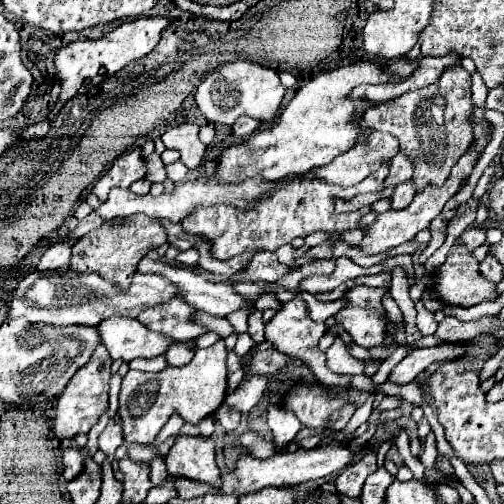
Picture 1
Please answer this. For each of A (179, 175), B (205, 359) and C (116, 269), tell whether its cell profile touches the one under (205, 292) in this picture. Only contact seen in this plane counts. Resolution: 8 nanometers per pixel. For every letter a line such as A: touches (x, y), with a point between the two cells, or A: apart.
A: apart
B: apart
C: touches (138, 263)

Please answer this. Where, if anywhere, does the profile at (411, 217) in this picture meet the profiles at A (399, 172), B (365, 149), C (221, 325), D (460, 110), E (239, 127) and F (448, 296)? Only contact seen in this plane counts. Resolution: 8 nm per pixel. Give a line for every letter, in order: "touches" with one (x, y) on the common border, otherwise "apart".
A: apart
B: apart
C: apart
D: touches (458, 160)
E: apart
F: apart

